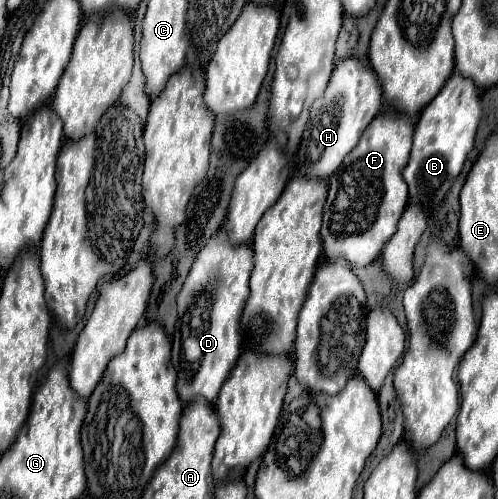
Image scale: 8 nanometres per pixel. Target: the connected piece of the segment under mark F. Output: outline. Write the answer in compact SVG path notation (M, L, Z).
M379 113L361 135L357 147L347 155L345 163L337 169L337 173L329 177L327 181L329 195L325 201L323 227L321 227L323 249L329 261L343 259L351 267L365 267L379 257L383 245L389 241L389 237L393 237L401 213L407 207L407 185L401 171L409 161L413 129L415 129L413 121L401 113Z

